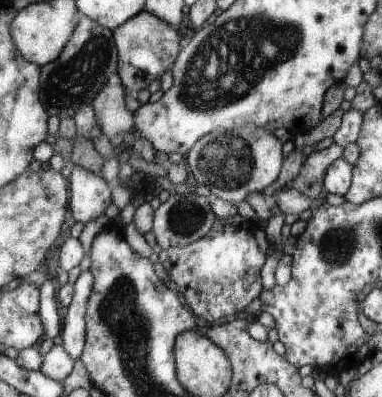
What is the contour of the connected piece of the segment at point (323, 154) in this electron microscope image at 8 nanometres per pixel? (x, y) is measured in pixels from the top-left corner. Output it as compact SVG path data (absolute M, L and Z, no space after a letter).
M334 143L327 148L312 152L305 157L297 177L288 181L285 188L297 189L309 199L316 199L322 192L320 187L324 181L323 174L330 163L342 157L343 151L344 148Z

